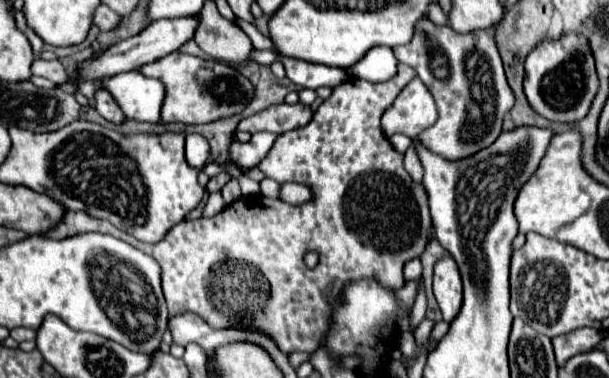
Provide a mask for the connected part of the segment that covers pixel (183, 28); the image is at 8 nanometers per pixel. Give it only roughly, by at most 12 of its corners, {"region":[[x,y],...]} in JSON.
{"region":[[197,16],[151,22],[77,66],[75,82],[117,76],[193,38]]}

